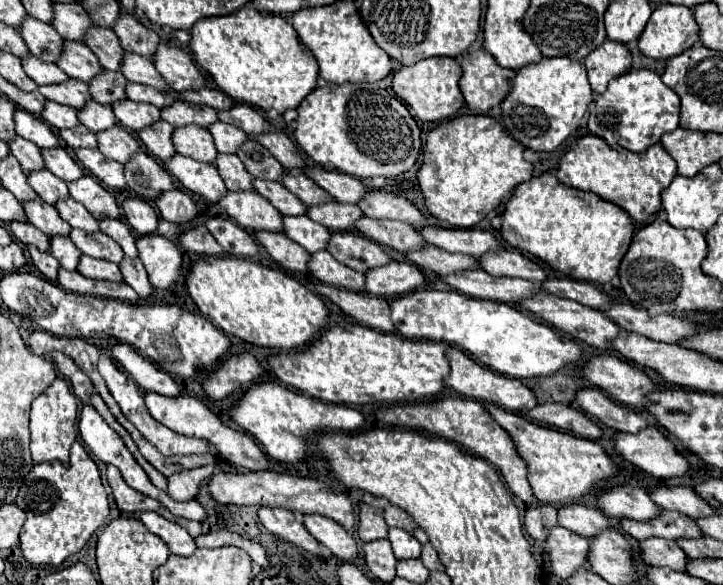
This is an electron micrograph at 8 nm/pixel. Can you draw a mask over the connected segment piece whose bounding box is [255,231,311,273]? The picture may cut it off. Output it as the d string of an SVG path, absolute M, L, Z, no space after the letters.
M257 231L255 233L257 241L261 245L265 245L267 253L285 269L289 271L301 271L307 273L307 259L311 259L311 255L307 251L303 251L303 247L295 245L295 241L287 239L285 233L271 233L271 231Z

